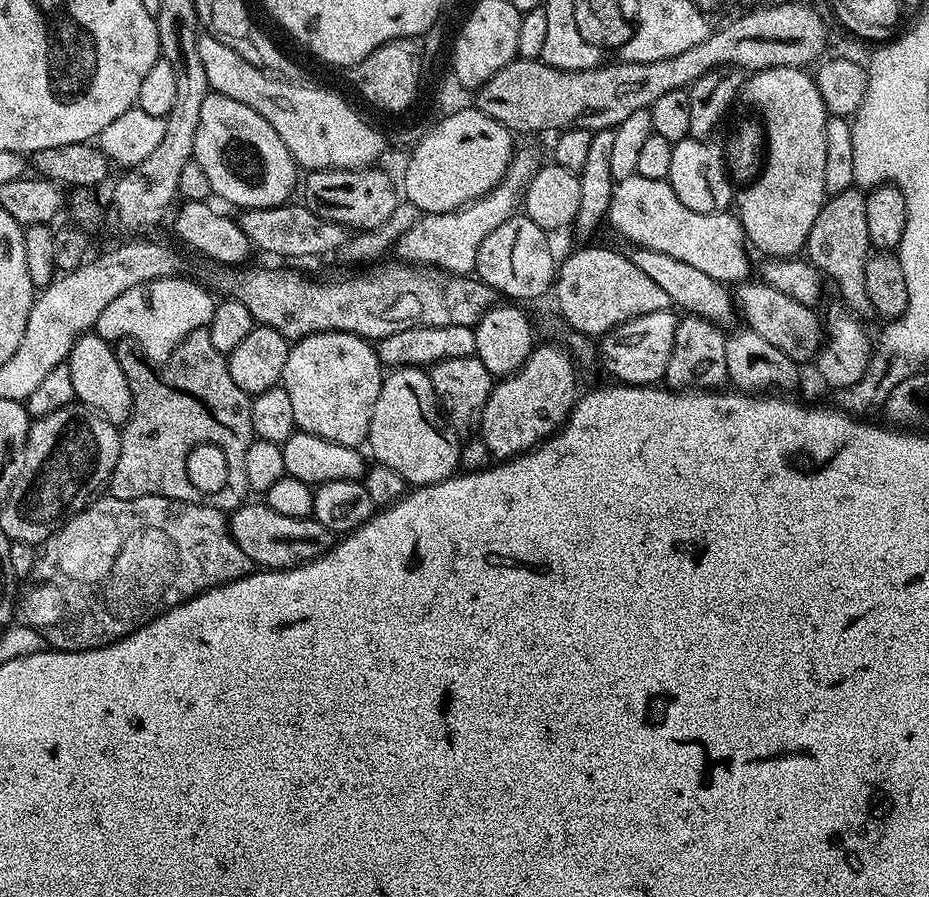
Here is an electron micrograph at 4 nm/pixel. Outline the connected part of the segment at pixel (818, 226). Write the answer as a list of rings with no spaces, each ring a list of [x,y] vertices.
[[[851,186],[842,194],[828,196],[818,212],[818,218],[810,229],[806,245],[806,259],[825,277],[828,276],[840,290],[843,305],[857,317],[872,316],[873,308],[866,294],[866,264],[870,257],[870,234],[866,234],[865,193],[859,187]]]

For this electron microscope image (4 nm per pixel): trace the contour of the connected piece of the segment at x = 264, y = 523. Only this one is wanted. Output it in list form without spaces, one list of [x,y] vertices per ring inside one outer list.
[[[263,502],[244,504],[236,513],[231,513],[228,528],[232,531],[234,542],[242,546],[242,554],[264,570],[297,568],[299,564],[308,564],[329,552],[334,543],[334,533],[326,530],[326,526],[312,516],[289,518],[287,514],[274,514],[274,510]]]

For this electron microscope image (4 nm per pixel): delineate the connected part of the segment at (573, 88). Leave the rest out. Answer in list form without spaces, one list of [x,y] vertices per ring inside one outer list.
[[[772,4],[762,8],[745,11],[745,16],[729,22],[725,28],[717,27],[711,36],[708,36],[698,46],[690,46],[682,54],[674,54],[674,58],[664,58],[658,62],[605,62],[598,68],[587,68],[577,72],[564,72],[545,64],[543,59],[510,61],[494,78],[490,78],[481,88],[475,89],[475,107],[482,114],[494,118],[494,122],[502,122],[509,132],[552,132],[559,133],[566,128],[585,128],[591,132],[601,132],[607,128],[615,129],[634,110],[651,109],[662,94],[670,94],[670,90],[687,90],[694,81],[702,78],[715,68],[731,66],[749,73],[760,72],[772,67],[794,67],[803,69],[812,66],[825,55],[824,47],[828,44],[828,28],[824,20],[812,8],[804,4]]]

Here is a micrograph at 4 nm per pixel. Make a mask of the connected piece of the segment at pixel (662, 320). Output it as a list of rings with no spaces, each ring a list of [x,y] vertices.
[[[658,310],[654,314],[642,314],[622,322],[599,337],[598,356],[605,368],[613,372],[622,384],[656,386],[663,381],[670,354],[674,350],[674,330],[678,316],[672,310]]]

